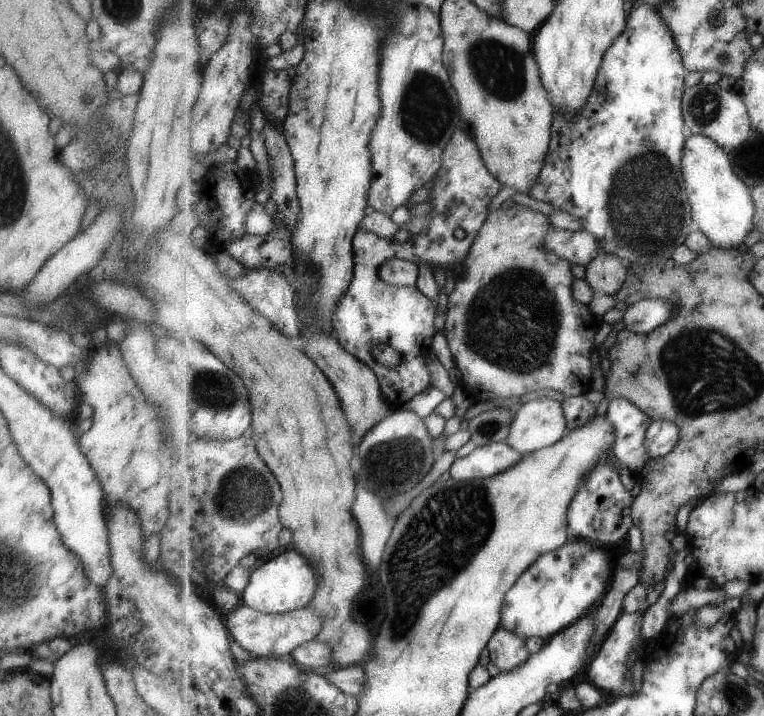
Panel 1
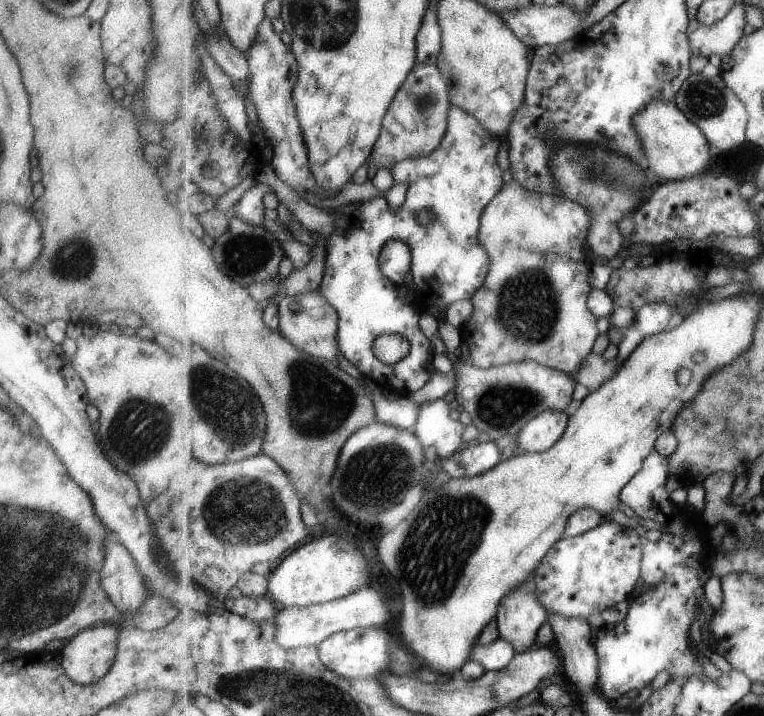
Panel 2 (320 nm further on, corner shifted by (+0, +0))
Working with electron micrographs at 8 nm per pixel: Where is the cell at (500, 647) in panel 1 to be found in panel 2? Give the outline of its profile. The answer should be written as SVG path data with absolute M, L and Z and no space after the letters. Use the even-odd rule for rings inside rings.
M533 575L519 588L512 590L508 595L504 596L504 600L501 602L499 611L496 614L499 636L509 641L515 647L517 653L524 653L531 647L537 646L537 633L549 620L550 614L548 610L536 595Z

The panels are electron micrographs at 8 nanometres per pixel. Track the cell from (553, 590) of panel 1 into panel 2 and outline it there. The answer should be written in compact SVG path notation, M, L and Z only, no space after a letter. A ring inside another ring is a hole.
M610 517L583 534L564 537L553 545L533 574L536 595L549 614L583 618L602 614L635 592L642 573L643 540L635 530Z

